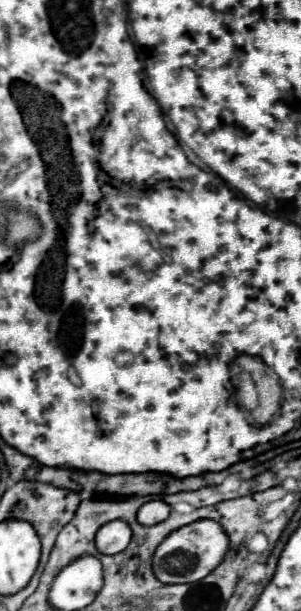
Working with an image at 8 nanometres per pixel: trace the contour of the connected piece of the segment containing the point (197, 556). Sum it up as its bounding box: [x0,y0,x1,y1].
[152,519,230,585]

